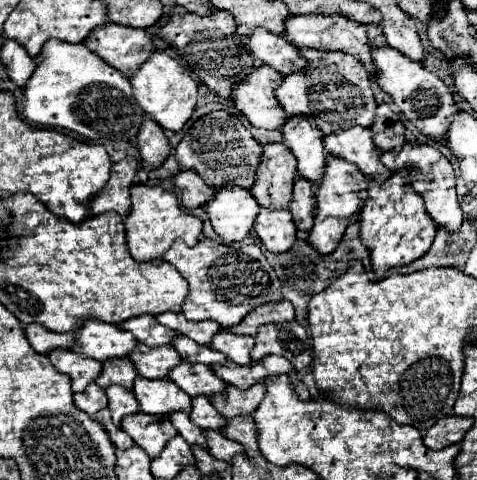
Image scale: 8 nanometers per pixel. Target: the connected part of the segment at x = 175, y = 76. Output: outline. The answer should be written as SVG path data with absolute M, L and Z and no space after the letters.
M156 50L136 72L130 74L130 84L134 88L134 98L146 114L150 114L164 130L178 132L192 118L198 98L198 82L192 78L192 72L178 64L168 54Z

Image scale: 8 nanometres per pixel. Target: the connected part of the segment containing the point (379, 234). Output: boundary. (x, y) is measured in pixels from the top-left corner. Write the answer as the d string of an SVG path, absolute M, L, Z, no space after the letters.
M400 170L392 174L392 178L388 178L384 184L370 182L368 198L360 212L360 240L370 252L370 262L376 278L380 278L390 268L408 266L422 258L436 236L436 224L428 216L422 196L412 190L406 178L408 170Z

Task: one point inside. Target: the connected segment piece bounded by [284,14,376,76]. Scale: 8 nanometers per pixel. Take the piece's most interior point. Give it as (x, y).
(322, 32)

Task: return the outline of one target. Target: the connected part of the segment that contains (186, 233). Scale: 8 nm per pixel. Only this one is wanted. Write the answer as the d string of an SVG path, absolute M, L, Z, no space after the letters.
M132 184L130 196L132 196L132 206L130 206L130 214L124 220L124 228L126 228L128 252L136 262L148 262L148 260L162 258L176 238L182 238L188 246L194 246L200 240L202 220L192 214L184 214L176 206L180 202L174 192L162 190L162 186Z

